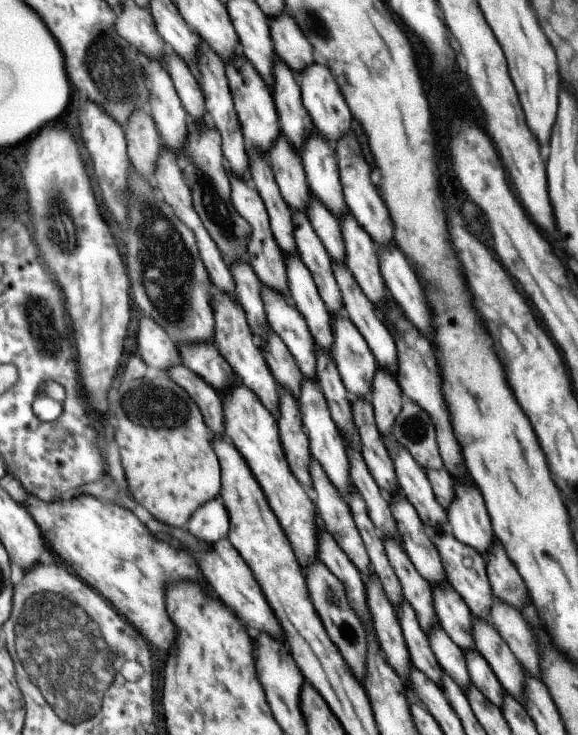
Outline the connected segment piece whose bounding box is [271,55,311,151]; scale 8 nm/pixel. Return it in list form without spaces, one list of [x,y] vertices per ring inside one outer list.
[[[276,55],[272,64],[272,85],[275,106],[281,119],[283,136],[299,151],[307,134],[311,134],[311,120],[301,104],[300,84],[295,82],[291,68]]]

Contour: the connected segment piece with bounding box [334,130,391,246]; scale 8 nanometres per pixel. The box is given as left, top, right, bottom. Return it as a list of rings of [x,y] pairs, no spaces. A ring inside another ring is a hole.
[[[347,130],[343,134],[343,140],[337,142],[334,154],[337,154],[339,180],[348,212],[356,218],[356,221],[374,244],[381,246],[381,244],[389,242],[391,240],[391,220],[389,220],[389,214],[387,214],[387,210],[385,210],[375,186],[369,180],[369,166],[367,166],[363,154],[361,154],[361,148],[359,148],[359,142],[357,142],[357,136],[355,136],[353,130]]]

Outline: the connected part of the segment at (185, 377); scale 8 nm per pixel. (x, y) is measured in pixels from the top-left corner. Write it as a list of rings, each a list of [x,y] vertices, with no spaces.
[[[181,363],[171,365],[165,374],[194,399],[214,436],[224,436],[221,398],[214,387]]]

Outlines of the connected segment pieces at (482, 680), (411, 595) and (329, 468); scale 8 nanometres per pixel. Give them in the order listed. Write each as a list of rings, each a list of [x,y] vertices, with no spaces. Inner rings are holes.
[[[467,649],[463,654],[470,683],[475,685],[491,704],[500,708],[503,690],[494,672],[476,649]]]
[[[383,538],[389,564],[399,581],[402,598],[413,608],[423,632],[430,631],[436,622],[431,585],[415,570],[403,547],[392,538]]]
[[[302,376],[296,401],[300,410],[302,429],[308,440],[310,456],[317,459],[331,484],[339,491],[343,498],[347,499],[348,486],[352,486],[352,484],[349,478],[349,465],[345,444],[338,428],[330,417],[330,412],[321,389],[316,382],[314,383],[311,379]]]

